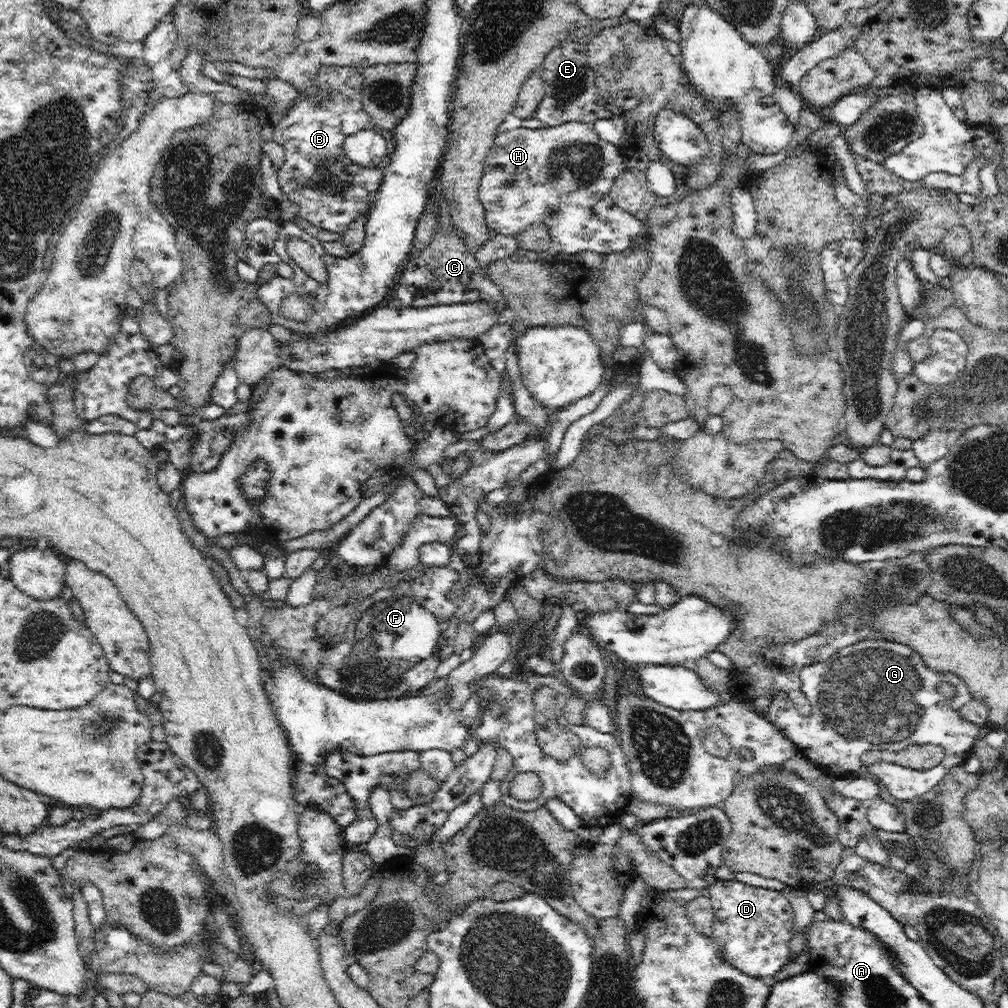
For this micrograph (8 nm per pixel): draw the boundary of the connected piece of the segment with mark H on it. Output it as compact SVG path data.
M578 120L536 130L520 127L501 132L493 139L493 145L485 158L478 192L487 224L498 234L513 238L534 222L547 226L547 245L522 246L515 253L516 257L535 261L546 261L546 258L551 260L559 252L576 254L590 250L605 255L643 243L647 237L646 224L622 210L610 198L611 186L623 169L622 153L624 150L621 147L602 140L592 125Z

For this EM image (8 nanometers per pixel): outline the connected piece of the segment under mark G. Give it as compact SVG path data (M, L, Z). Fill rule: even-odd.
M864 640L864 642L858 642L858 644L854 644L854 646L840 648L836 654L832 654L832 656L830 656L830 658L826 661L804 666L804 668L799 672L799 678L801 680L801 690L804 692L806 697L808 697L810 705L812 705L812 712L810 712L810 714L802 714L801 712L798 712L798 709L794 706L794 703L792 703L786 692L780 691L778 694L776 694L776 696L774 696L774 698L772 698L768 710L763 712L762 715L766 717L768 721L772 722L772 724L776 725L778 729L782 730L782 732L799 748L799 752L801 754L803 754L815 766L826 772L826 774L832 778L851 778L856 773L867 770L866 768L862 767L860 758L862 758L862 754L864 754L864 752L868 752L869 750L875 749L880 751L897 751L902 750L911 744L933 744L942 746L945 752L945 757L937 768L932 769L932 774L934 774L934 776L932 776L930 788L924 788L924 793L926 793L931 789L934 789L937 784L943 780L943 777L947 774L947 772L954 768L954 766L964 765L966 760L968 760L968 757L973 752L974 740L976 740L976 738L978 738L978 734L980 734L979 724L974 724L964 719L964 717L958 713L960 712L960 708L962 708L962 706L973 699L968 687L966 686L966 683L964 682L964 679L961 679L960 675L956 675L952 672L939 673L934 672L934 670L930 670L928 665L924 663L922 655L918 654L918 652L914 652L910 645L898 644L898 642L886 642L886 640ZM942 681L945 681L950 684L950 686L957 688L957 693L954 698L946 699L944 695L938 693L938 684Z

